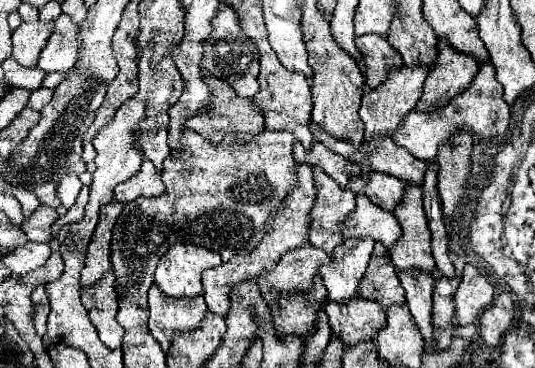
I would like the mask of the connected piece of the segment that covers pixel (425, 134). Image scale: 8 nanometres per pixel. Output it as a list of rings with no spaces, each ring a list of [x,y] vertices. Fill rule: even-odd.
[[[482,61],[474,81],[468,85],[466,91],[462,91],[458,97],[454,97],[450,101],[450,105],[446,105],[442,109],[436,109],[434,113],[410,111],[406,115],[406,121],[402,121],[402,125],[398,125],[398,133],[390,133],[390,137],[400,147],[408,149],[414,157],[424,159],[424,161],[436,161],[438,147],[454,131],[466,129],[466,131],[470,131],[478,137],[490,139],[494,135],[504,133],[508,129],[508,121],[510,121],[510,109],[508,109],[506,101],[502,99],[502,85],[496,81],[494,65],[490,61]]]

